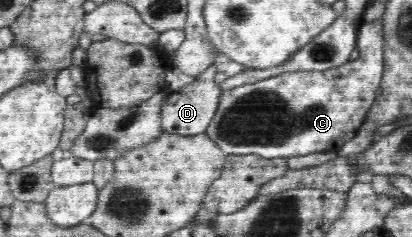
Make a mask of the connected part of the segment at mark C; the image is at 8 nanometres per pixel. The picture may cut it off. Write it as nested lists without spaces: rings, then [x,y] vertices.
[[[382,16],[370,23],[362,22],[356,50],[360,52],[357,60],[329,70],[286,72],[253,84],[223,89],[217,112],[205,133],[226,155],[287,159],[312,152],[339,150],[355,138],[365,122],[382,81]]]

